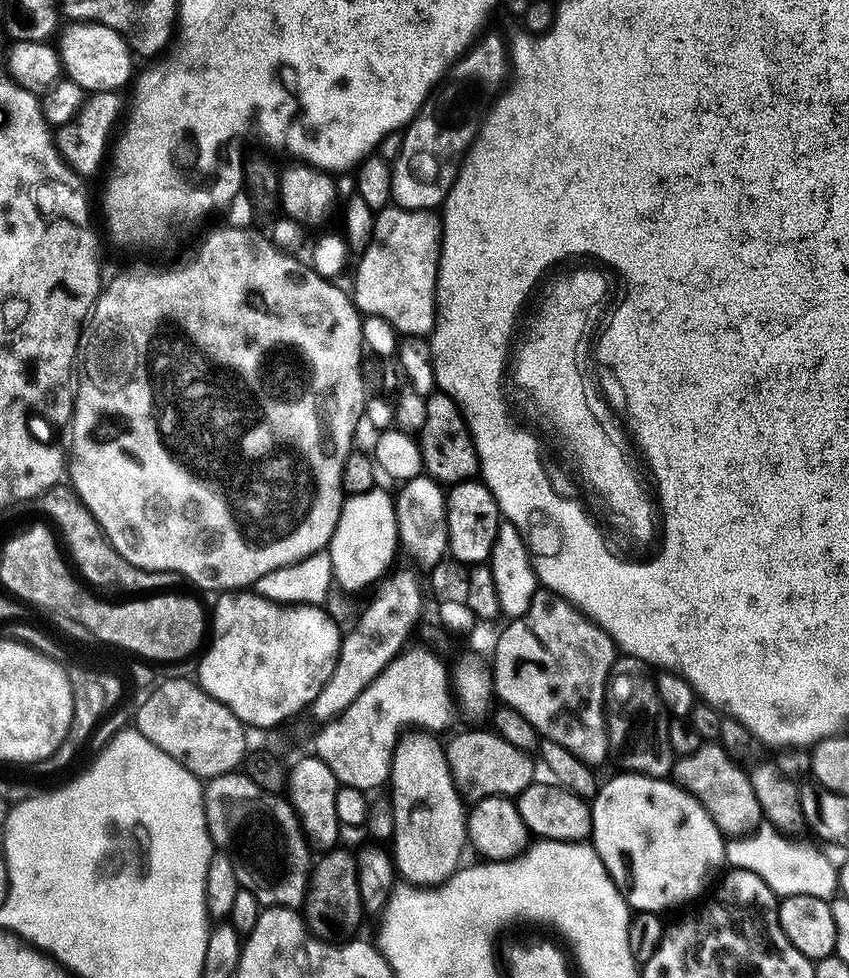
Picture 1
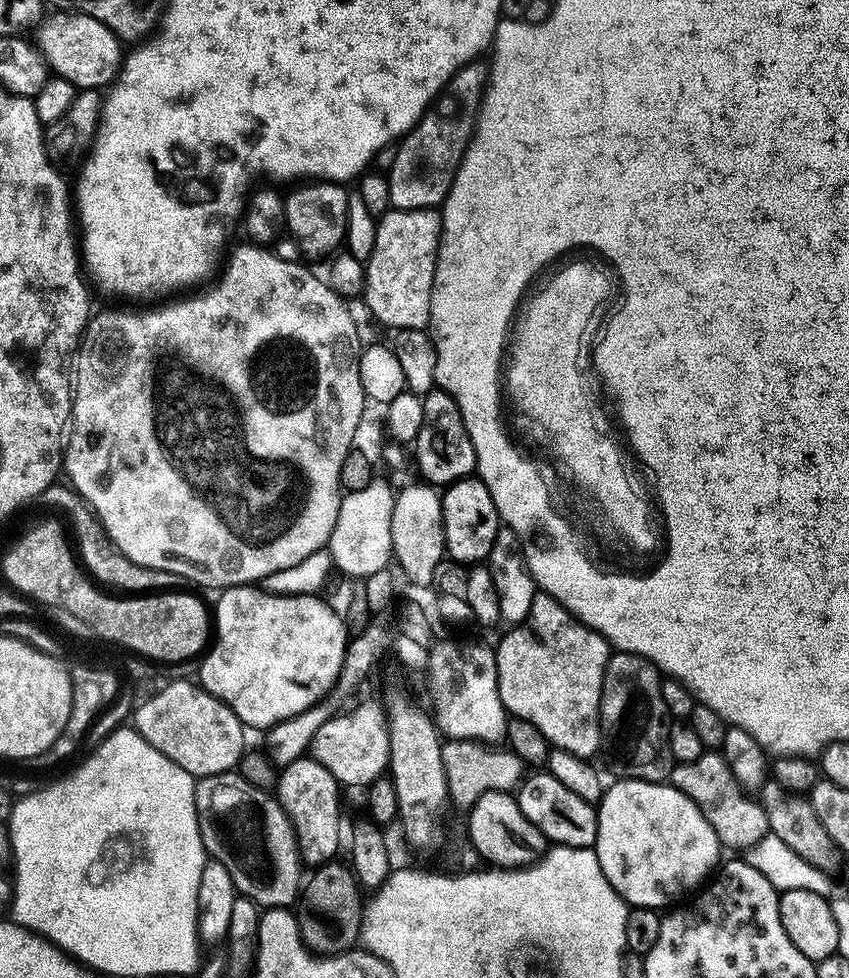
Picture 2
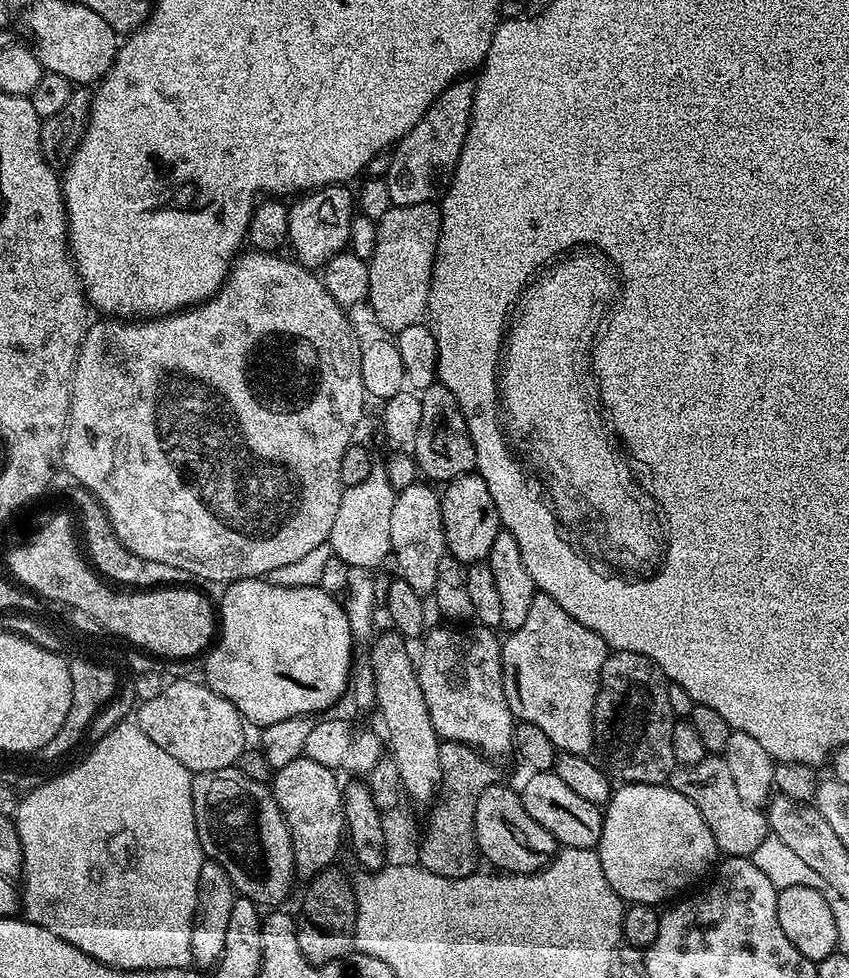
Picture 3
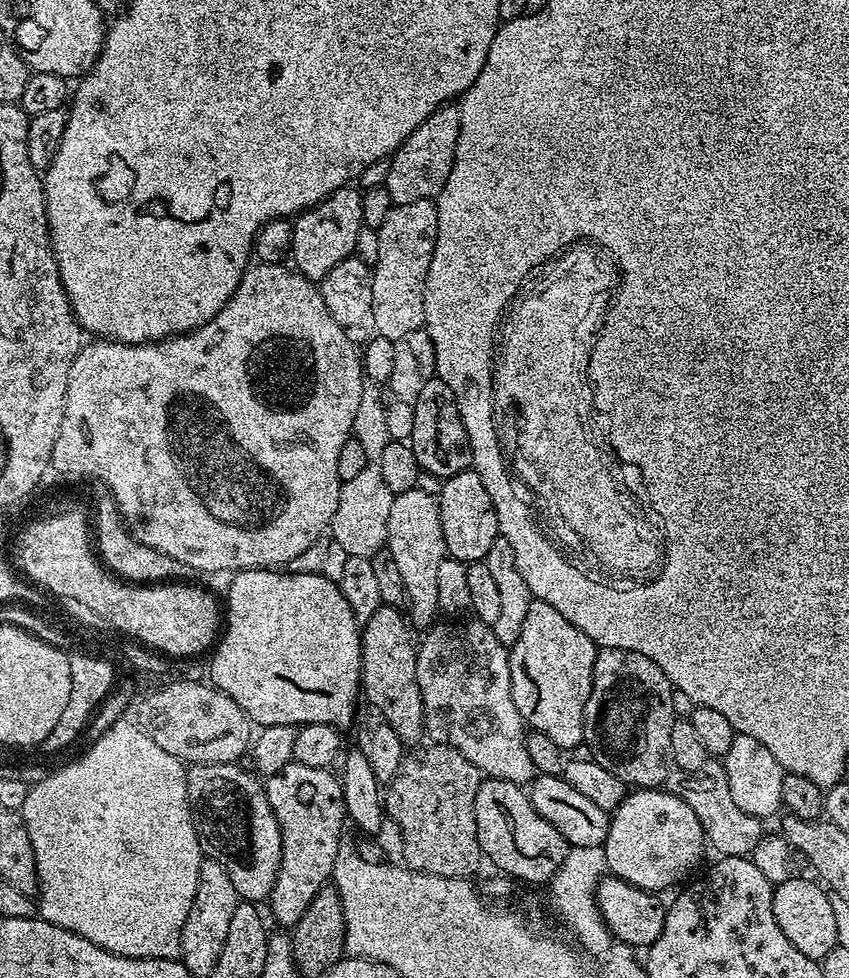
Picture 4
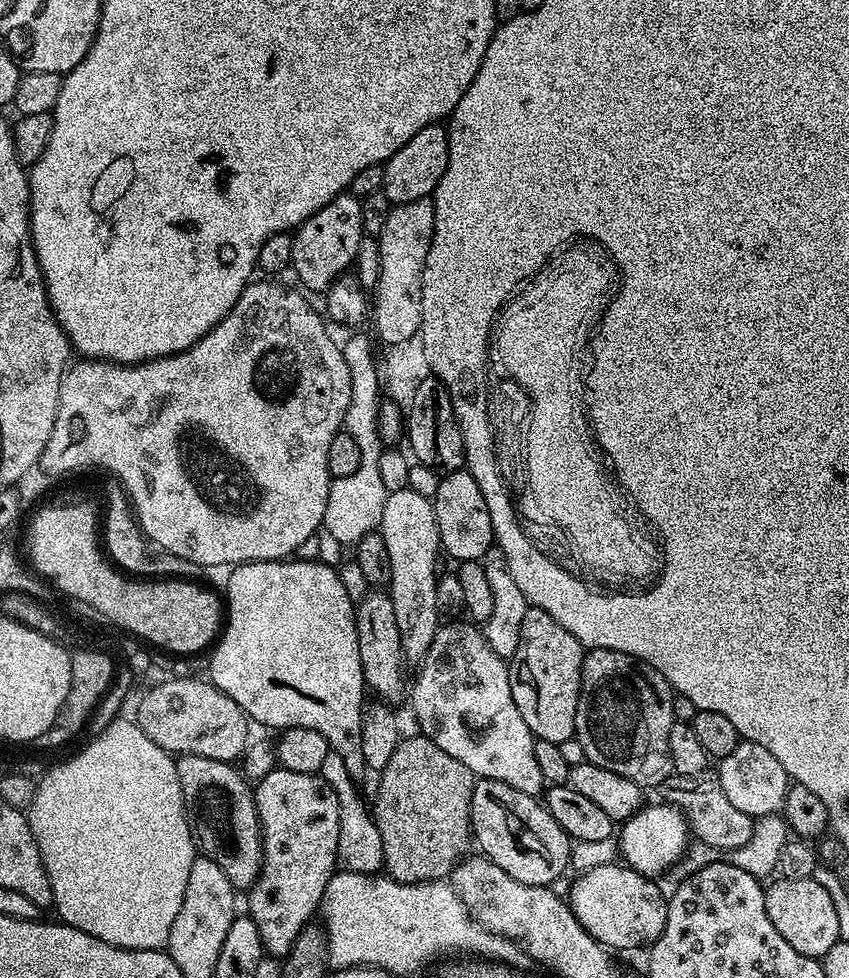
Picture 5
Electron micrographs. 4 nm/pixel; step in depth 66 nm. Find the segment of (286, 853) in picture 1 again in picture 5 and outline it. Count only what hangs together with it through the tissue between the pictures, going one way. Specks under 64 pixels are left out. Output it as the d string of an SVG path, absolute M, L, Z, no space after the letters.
M181 755L176 760L176 773L184 799L184 812L197 849L207 859L222 866L233 888L251 888L260 875L260 862L264 859L253 785L245 779L239 767L214 758Z

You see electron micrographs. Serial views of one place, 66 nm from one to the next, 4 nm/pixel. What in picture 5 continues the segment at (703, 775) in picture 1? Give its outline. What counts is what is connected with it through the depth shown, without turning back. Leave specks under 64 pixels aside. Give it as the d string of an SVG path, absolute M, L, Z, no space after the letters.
M688 778L683 782L668 782L663 785L663 803L672 805L683 812L683 816L688 823L688 831L693 837L696 836L701 845L705 848L719 850L724 854L730 854L738 846L746 846L750 842L752 834L753 817L742 814L742 810L737 808L722 794L719 783L715 779L709 778Z

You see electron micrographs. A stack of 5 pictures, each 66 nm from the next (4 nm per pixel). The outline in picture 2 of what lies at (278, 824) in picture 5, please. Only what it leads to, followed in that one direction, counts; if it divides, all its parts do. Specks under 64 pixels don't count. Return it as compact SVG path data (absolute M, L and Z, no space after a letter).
M301 758L290 762L279 769L279 780L274 789L284 813L292 819L292 829L296 832L296 840L300 843L300 851L303 859L312 863L312 866L319 866L335 857L336 851L340 848L340 792L341 785L337 784L334 774L326 770L316 760Z

